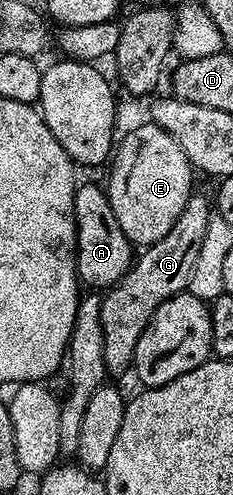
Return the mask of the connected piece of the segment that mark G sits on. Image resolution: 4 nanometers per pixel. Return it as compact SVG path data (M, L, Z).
M200 193L189 196L179 221L171 225L163 241L155 241L134 258L129 272L104 292L101 300L103 327L103 361L110 376L128 372L133 365L135 345L143 337L143 329L155 317L155 309L172 295L182 294L191 281L191 273L197 268L197 258L203 249L203 241L211 230L211 199Z

